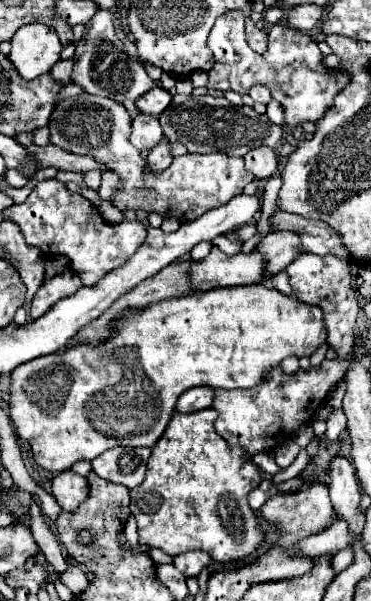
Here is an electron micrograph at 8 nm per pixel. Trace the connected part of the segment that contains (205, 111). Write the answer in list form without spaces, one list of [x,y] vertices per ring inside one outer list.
[[[175,94],[167,110],[159,116],[159,122],[169,142],[183,142],[183,146],[195,154],[223,152],[227,156],[245,156],[249,148],[277,148],[283,136],[283,126],[273,124],[267,114],[257,114],[251,106],[233,106],[217,96],[195,98]]]

